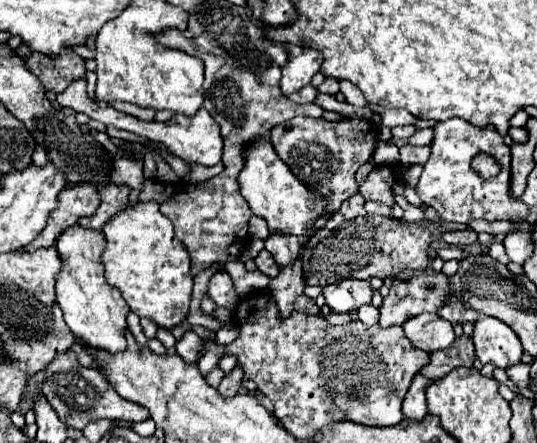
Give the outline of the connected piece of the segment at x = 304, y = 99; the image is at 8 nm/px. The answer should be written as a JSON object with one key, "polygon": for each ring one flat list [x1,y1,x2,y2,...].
{"polygon":[[307,85,301,89,301,93,293,93,289,99,295,103,311,103,317,97,317,89,313,85]]}

